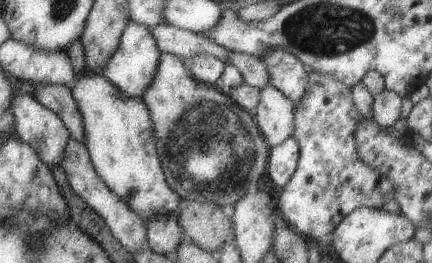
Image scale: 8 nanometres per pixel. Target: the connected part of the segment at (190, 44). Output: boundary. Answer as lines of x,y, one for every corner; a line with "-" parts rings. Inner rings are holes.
165,21
163,24
147,28
149,34
155,39
157,48
161,54
192,58
195,54
211,54
225,63
227,49
199,36
197,33
177,28

